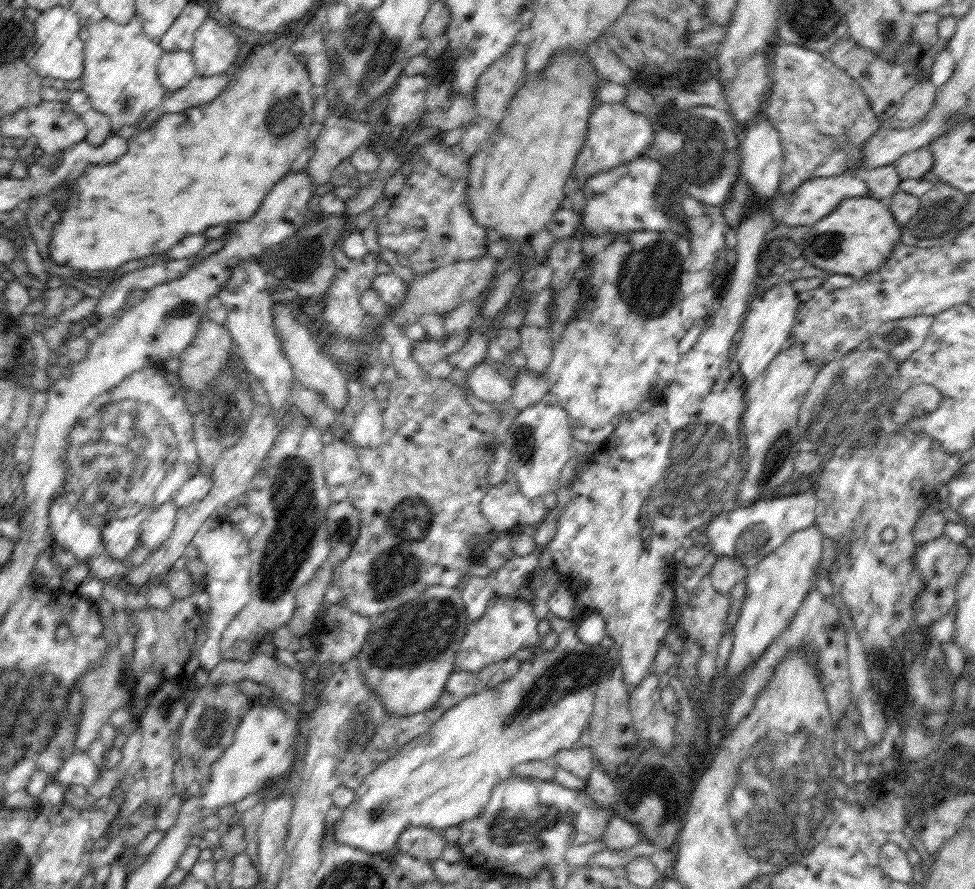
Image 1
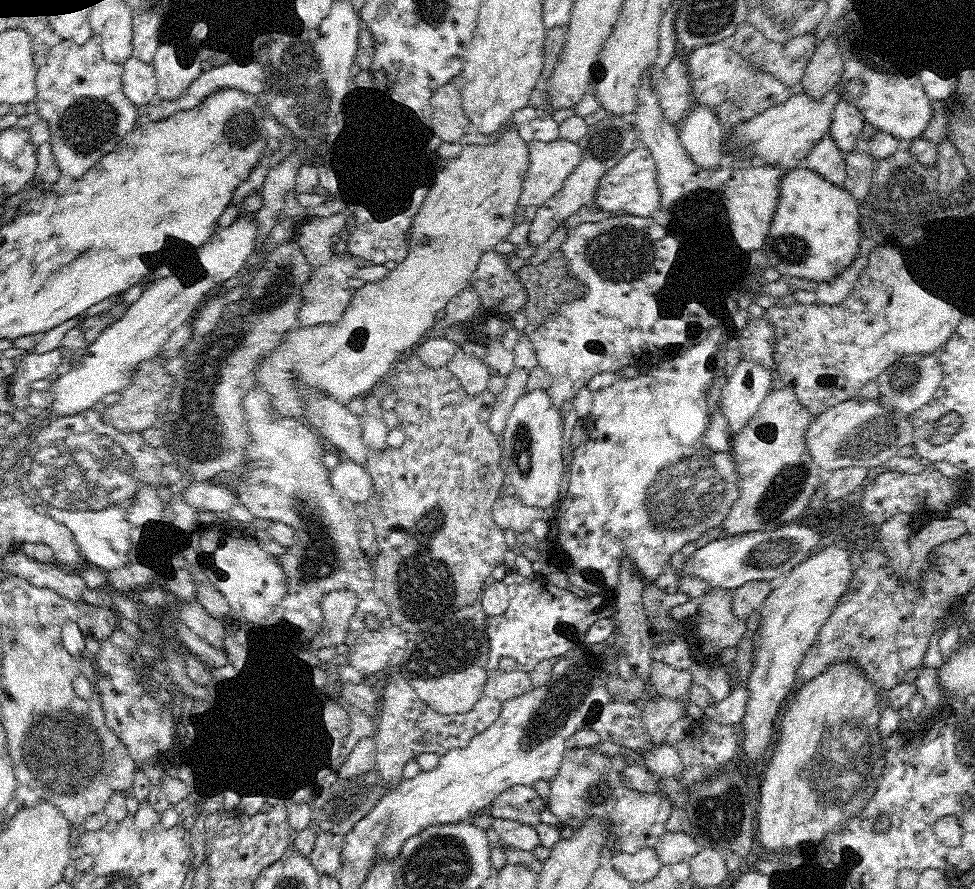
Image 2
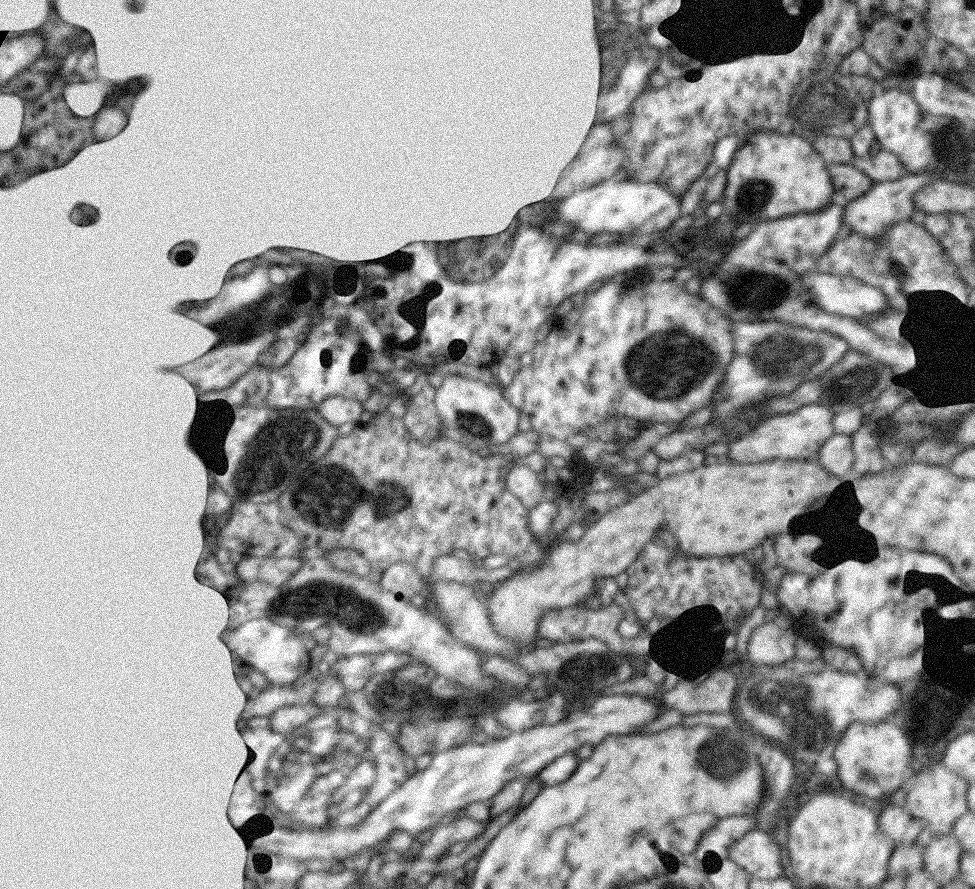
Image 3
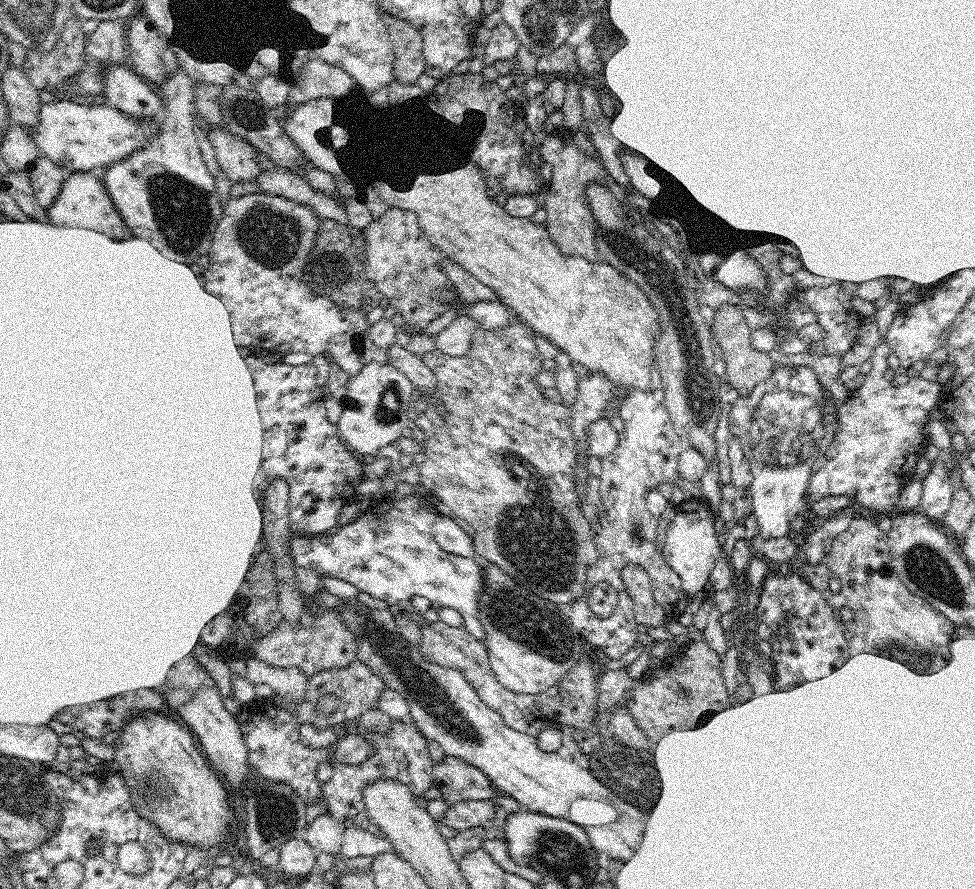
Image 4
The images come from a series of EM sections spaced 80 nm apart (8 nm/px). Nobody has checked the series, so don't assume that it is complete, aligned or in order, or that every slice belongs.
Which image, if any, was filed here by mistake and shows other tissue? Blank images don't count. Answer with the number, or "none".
none

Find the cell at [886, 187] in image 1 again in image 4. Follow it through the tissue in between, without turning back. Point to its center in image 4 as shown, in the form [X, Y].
[46, 176]

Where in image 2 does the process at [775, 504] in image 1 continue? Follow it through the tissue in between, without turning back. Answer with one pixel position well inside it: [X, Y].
[731, 562]

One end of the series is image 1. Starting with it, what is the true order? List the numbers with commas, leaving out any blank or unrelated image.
1, 3, 2, 4

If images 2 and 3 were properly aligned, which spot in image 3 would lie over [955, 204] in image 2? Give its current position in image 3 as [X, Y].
[832, 54]

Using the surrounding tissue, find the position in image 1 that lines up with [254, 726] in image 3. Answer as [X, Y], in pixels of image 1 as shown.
[145, 550]

